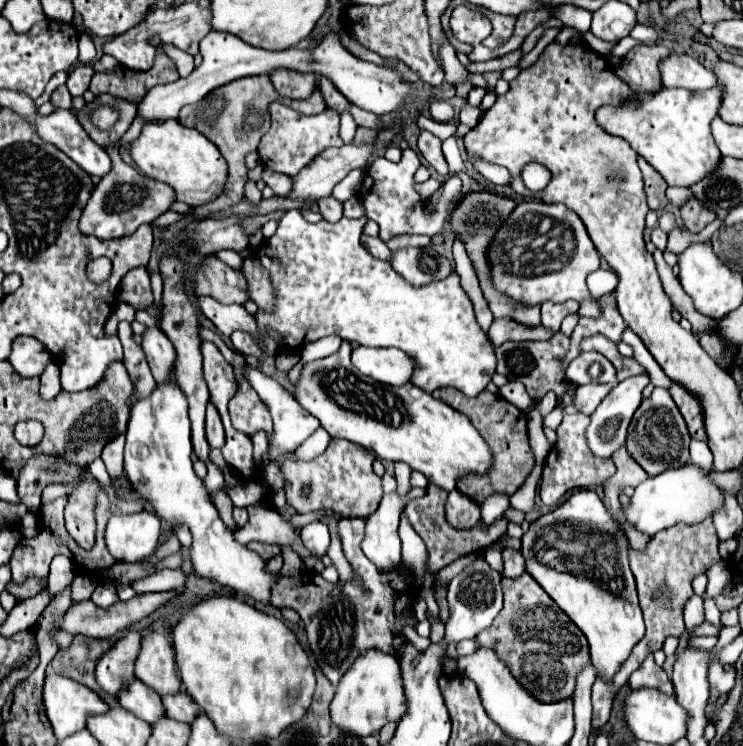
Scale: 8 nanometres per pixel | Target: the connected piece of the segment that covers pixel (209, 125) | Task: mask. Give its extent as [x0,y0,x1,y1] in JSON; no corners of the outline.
[179,76,297,218]

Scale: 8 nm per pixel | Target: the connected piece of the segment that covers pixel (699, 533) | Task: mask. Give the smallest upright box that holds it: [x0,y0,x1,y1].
[593,518,721,730]

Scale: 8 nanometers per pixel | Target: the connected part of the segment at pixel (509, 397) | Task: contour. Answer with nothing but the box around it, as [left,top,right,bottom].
[499,382,531,412]

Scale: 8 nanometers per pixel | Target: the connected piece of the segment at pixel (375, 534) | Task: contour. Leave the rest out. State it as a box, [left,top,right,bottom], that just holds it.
[361,492,413,570]

